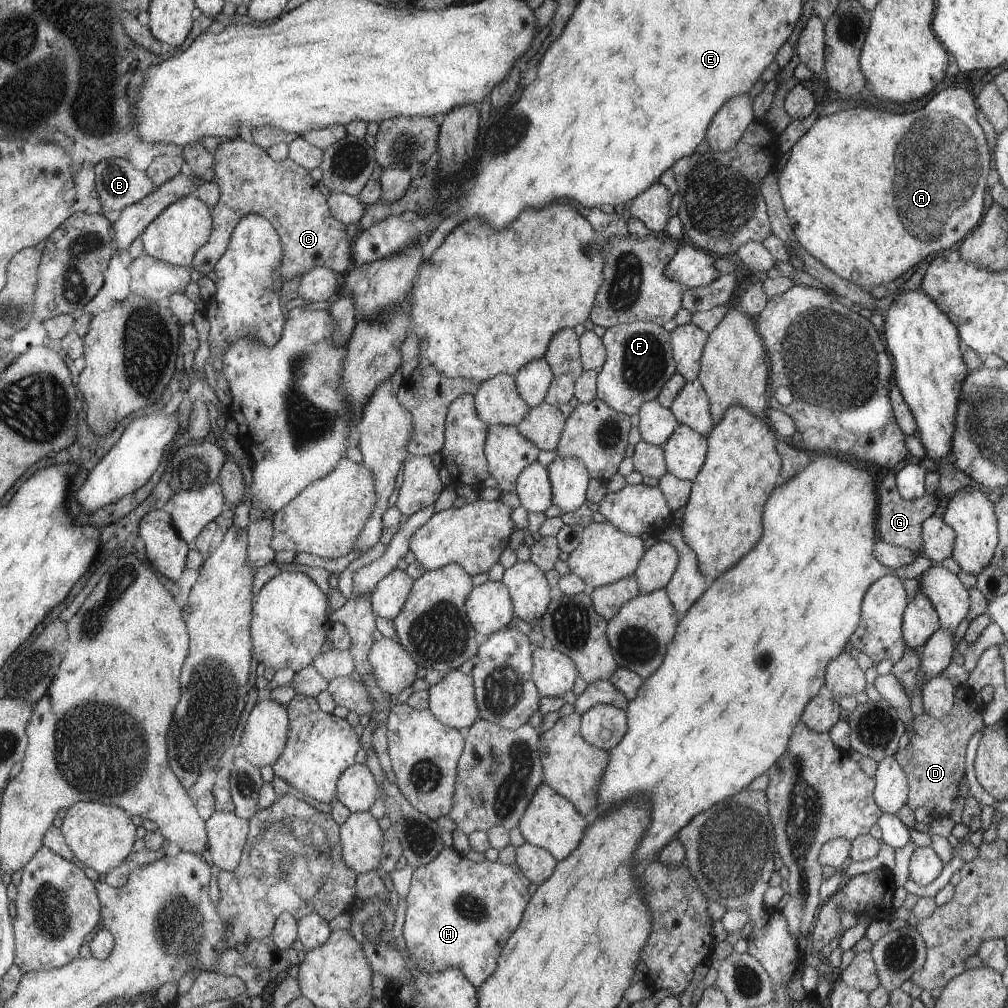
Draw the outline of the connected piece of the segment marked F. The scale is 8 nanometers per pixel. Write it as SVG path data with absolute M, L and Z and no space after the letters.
M635 321L608 328L601 340L607 358L597 375L597 397L612 410L633 416L648 401L657 398L664 383L678 372L670 334L649 321Z

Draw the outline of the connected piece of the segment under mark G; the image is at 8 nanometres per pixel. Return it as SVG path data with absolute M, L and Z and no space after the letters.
M896 470L886 472L886 476L880 480L879 490L879 518L878 528L881 541L887 544L910 550L912 553L920 552L923 547L921 536L922 524L931 518L938 508L938 498L932 494L924 494L920 499L905 500L899 494L896 487Z

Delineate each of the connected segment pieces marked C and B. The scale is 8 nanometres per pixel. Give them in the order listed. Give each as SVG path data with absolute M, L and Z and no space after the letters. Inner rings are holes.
M241 137L220 142L213 156L213 182L219 187L220 199L211 211L215 227L210 241L198 251L192 262L197 276L215 270L230 246L235 227L251 213L265 217L278 232L283 244L283 258L279 269L275 270L275 277L271 278L274 286L284 289L288 281L302 277L317 267L328 268L340 276L348 272L353 260L347 227L328 210L330 204L326 204L326 196L318 190L308 170L288 158L276 161L267 154L267 150L255 143L245 142Z
M110 158L94 166L96 191L103 210L122 211L155 192L155 182L126 159Z

